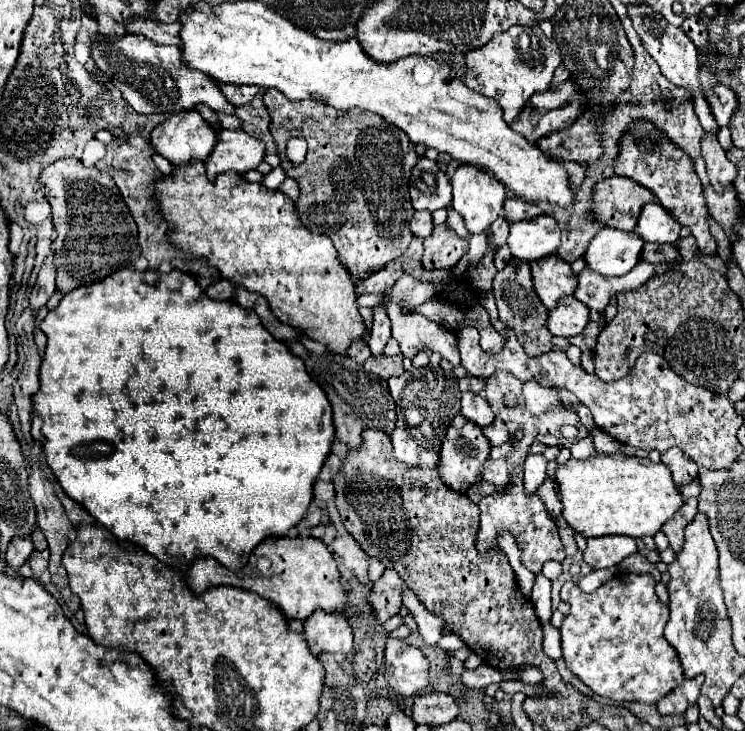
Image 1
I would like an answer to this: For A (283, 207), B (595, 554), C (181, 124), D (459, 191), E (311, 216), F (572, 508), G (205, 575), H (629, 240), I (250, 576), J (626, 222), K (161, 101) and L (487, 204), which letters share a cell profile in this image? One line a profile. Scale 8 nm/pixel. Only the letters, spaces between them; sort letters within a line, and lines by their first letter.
A
B
C
D L
E
F
G I
H
J
K

